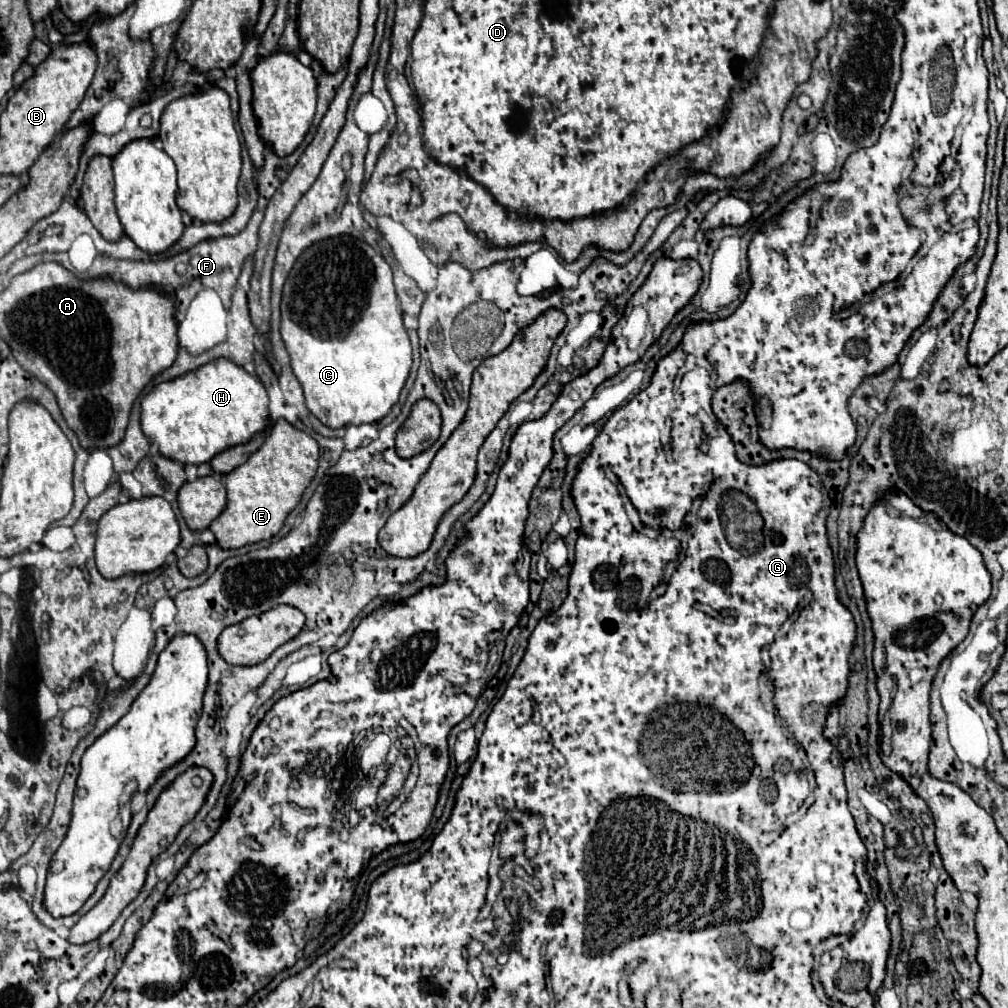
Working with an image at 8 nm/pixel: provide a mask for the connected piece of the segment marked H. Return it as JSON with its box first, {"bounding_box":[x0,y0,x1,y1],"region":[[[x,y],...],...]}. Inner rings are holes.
{"bounding_box":[141,359,269,465],"region":[[[217,359],[213,363],[199,367],[199,371],[191,371],[187,375],[181,375],[179,379],[161,383],[153,387],[153,391],[141,401],[143,433],[151,443],[159,445],[163,457],[175,459],[183,465],[209,463],[217,453],[233,445],[249,443],[257,433],[263,433],[267,427],[269,427],[269,395],[263,383],[229,359]]]}

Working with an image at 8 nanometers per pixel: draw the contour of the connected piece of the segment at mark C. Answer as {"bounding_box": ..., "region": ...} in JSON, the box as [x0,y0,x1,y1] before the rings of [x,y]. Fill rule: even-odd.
{"bounding_box":[281,237,413,429],"region":[[[353,237],[327,239],[297,259],[283,287],[281,337],[291,355],[293,373],[305,391],[307,409],[331,429],[381,421],[399,401],[413,363],[391,267],[369,243]]]}

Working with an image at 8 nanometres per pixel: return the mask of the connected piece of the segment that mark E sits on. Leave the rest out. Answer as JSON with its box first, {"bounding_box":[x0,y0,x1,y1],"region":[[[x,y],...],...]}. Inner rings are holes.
{"bounding_box":[211,419,319,549],"region":[[[285,419],[273,423],[267,439],[231,475],[225,475],[227,507],[211,523],[211,531],[221,549],[239,549],[275,537],[285,525],[287,515],[297,507],[305,489],[311,485],[319,461],[319,445],[305,431],[295,429]]]}

